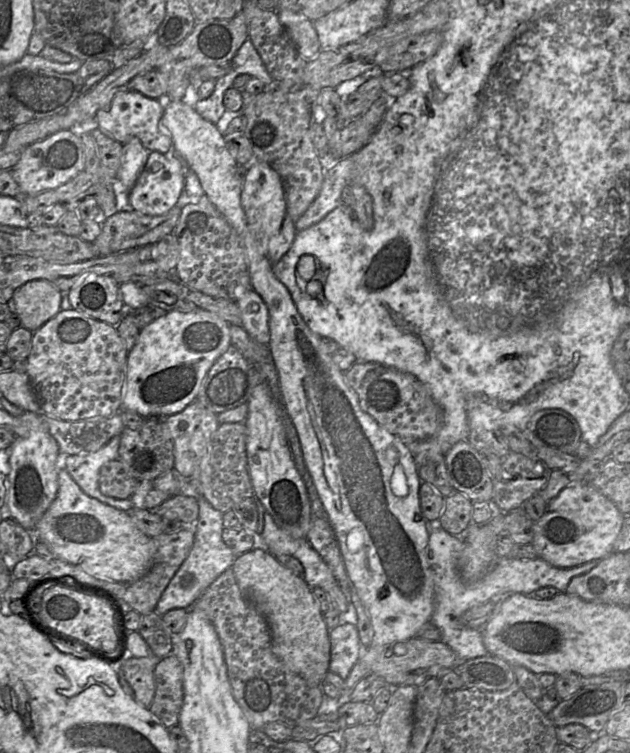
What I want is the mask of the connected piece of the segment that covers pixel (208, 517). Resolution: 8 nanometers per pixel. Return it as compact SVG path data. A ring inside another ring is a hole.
M198 495L199 517L193 526L193 547L159 599L155 611L163 616L166 612L181 608L189 610L208 586L225 570L231 568L237 557L222 538L223 513L215 509L206 499Z

